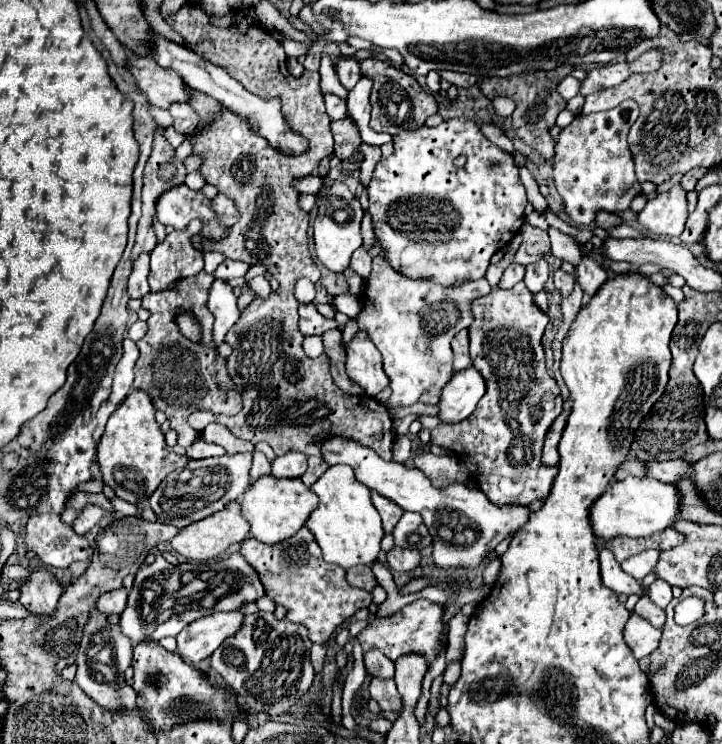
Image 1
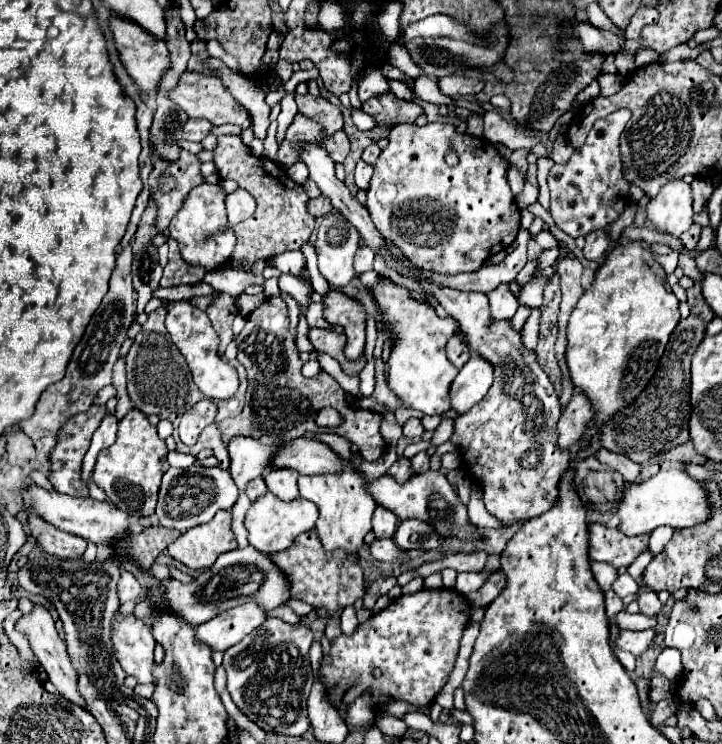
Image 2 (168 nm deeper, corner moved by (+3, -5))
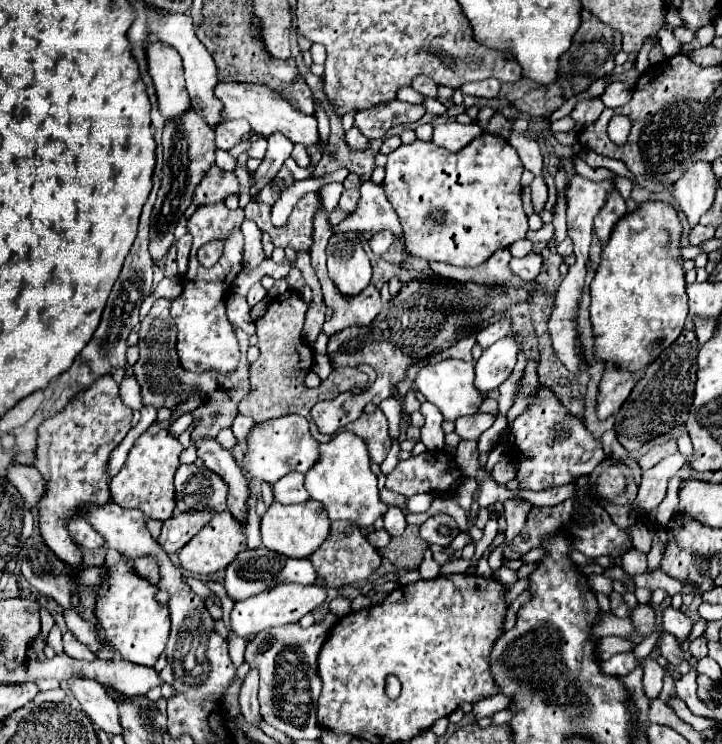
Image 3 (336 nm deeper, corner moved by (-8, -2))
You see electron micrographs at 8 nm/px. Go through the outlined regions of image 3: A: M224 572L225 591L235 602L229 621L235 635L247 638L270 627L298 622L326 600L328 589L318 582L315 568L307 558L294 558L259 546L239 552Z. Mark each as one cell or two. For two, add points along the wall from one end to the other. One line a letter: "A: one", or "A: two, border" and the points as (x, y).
A: two, border (317, 582), (311, 584), (286, 582), (235, 602)

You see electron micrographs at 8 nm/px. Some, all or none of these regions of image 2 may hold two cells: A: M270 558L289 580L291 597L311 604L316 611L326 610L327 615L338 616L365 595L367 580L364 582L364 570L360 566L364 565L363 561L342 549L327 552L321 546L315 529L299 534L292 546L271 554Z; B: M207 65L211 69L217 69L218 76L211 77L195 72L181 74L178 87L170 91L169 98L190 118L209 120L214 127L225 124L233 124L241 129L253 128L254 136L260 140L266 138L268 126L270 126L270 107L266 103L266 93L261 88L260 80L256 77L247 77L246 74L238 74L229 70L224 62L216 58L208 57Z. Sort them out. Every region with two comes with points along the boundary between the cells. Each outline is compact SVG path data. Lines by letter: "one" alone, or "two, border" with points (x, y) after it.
A: one
B: two, border (218, 75), (223, 85), (250, 115), (251, 126)

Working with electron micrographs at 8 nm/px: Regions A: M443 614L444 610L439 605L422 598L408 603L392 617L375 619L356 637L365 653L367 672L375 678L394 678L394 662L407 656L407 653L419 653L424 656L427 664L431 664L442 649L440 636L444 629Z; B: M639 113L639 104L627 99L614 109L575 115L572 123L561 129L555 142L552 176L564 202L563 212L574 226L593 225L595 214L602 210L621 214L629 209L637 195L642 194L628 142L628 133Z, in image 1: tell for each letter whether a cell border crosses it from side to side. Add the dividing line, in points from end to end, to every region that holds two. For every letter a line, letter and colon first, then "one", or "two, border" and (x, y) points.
A: two, border (364, 651), (375, 646), (393, 662)
B: one

